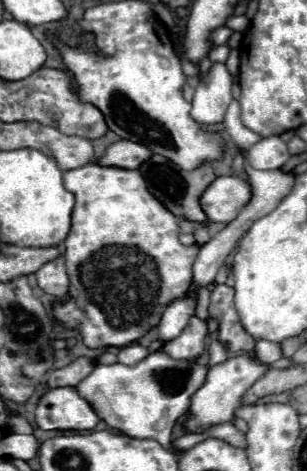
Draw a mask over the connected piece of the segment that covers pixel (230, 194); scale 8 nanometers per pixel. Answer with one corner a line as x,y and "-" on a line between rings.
231,175
231,177
217,177
201,195
201,207
209,221
215,223
231,223
243,205
251,199
251,187
245,179

